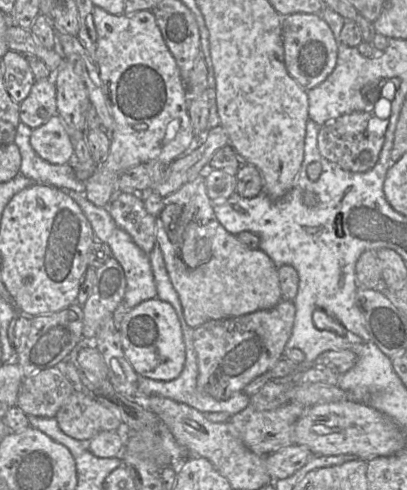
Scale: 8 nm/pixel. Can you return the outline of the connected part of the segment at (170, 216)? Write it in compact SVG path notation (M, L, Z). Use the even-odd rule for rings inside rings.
M205 174L163 198L162 210L156 217L156 241L170 281L179 297L185 321L193 329L207 321L271 309L282 300L278 268L274 262L260 249L250 249L243 245L215 217L213 203L206 192Z

